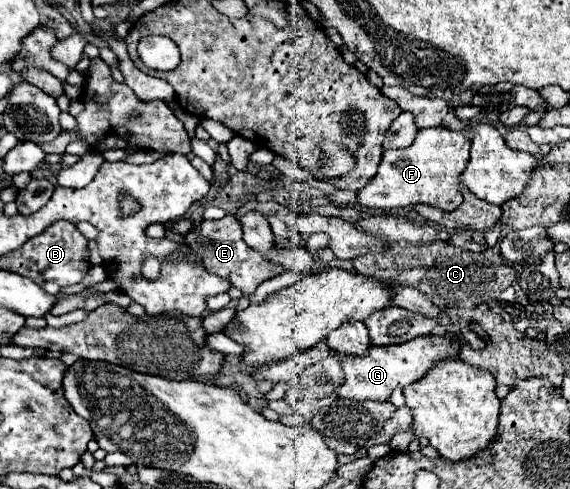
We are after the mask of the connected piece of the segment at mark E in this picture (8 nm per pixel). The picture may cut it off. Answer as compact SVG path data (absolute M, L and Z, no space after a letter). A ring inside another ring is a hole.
M227 214L221 220L203 220L197 228L193 228L191 232L185 234L185 244L193 252L203 256L201 260L211 274L217 274L217 276L229 280L231 286L239 288L247 296L253 294L261 282L271 280L285 272L285 270L281 270L281 266L273 266L271 262L265 262L265 258L261 258L261 254L257 254L255 250L249 250L249 246L243 242L241 226L239 226L237 218L231 214Z

